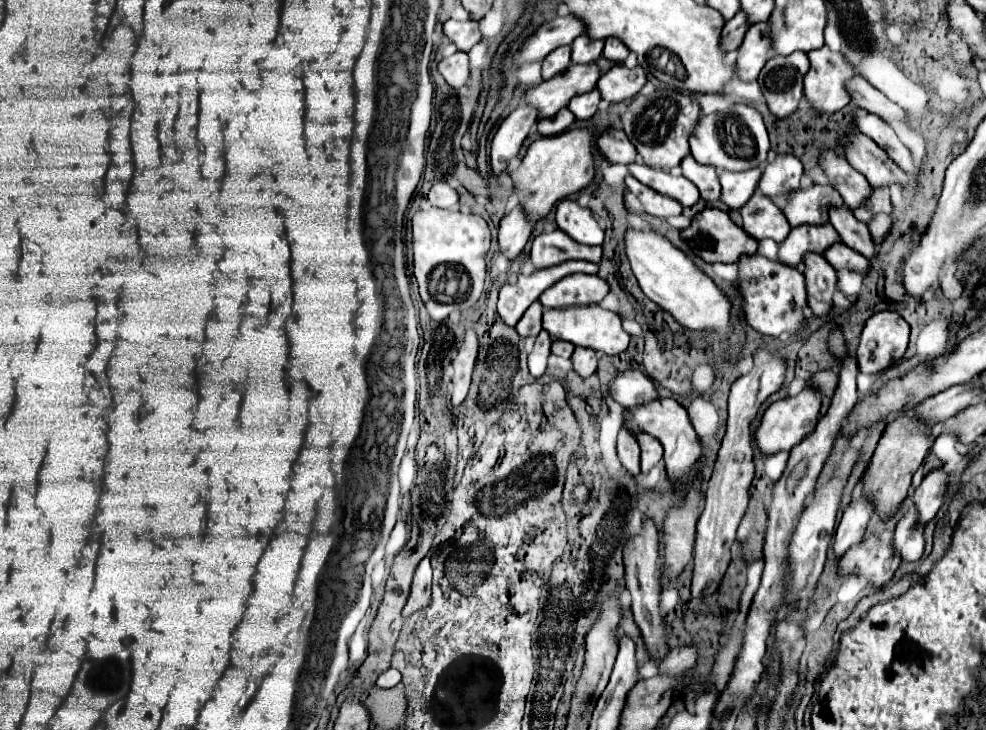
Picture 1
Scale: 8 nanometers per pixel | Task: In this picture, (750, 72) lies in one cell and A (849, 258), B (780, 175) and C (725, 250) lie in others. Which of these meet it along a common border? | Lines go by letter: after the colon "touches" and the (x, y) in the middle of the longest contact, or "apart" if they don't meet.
A: apart
B: apart
C: apart

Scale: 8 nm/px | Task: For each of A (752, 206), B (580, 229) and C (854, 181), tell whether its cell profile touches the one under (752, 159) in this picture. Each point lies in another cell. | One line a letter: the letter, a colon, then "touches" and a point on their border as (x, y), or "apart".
A: apart
B: apart
C: apart

